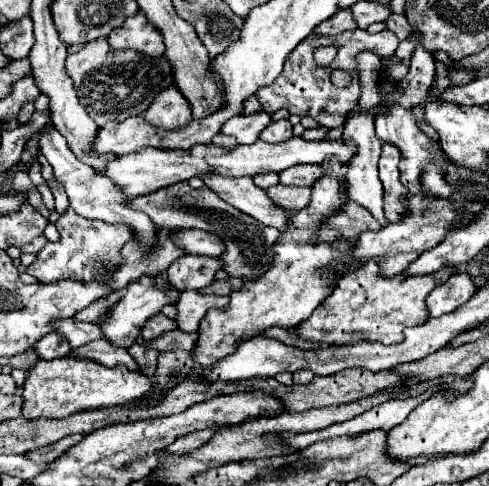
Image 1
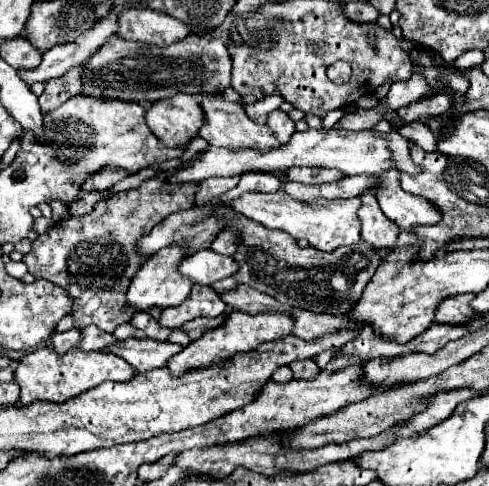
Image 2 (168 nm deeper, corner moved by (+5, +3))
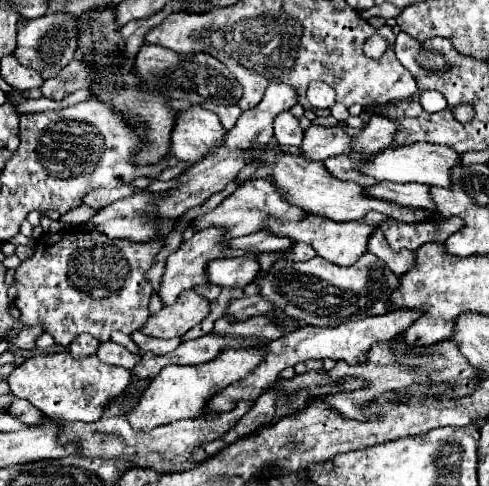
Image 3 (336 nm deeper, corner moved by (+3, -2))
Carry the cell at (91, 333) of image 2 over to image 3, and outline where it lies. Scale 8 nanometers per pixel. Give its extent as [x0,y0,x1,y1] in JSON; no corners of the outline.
[96,340,140,370]

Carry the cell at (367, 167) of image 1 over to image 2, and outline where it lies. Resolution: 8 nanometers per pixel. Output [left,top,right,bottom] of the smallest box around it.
[358,193,400,249]

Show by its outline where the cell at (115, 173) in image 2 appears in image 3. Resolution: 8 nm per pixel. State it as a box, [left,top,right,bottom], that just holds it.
[84,184,138,208]

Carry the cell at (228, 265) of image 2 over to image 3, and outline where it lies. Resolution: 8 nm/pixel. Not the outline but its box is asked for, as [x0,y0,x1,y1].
[206,254,260,288]

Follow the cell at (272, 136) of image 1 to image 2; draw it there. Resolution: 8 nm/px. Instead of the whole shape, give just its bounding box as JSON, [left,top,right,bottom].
[268,111,296,143]

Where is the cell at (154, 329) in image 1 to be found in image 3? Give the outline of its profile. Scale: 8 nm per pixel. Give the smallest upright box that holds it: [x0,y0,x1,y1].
[132,330,180,354]

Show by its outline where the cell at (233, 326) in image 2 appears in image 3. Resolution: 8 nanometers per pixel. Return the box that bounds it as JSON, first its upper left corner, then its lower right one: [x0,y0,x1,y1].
[128,346,268,430]

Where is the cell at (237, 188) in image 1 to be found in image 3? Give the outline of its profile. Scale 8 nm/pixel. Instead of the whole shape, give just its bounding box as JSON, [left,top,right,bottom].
[264,212,384,266]

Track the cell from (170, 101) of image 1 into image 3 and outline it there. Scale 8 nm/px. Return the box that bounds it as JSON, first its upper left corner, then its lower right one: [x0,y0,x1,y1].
[170,106,226,164]

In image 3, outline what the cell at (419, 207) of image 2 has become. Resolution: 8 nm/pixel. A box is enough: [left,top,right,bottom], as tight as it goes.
[380,212,464,252]

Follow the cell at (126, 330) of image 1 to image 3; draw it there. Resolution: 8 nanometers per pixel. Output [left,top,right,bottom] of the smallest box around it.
[158,228,224,304]

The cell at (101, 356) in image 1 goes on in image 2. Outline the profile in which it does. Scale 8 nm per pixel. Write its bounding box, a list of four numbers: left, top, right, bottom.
[104,339,182,373]

